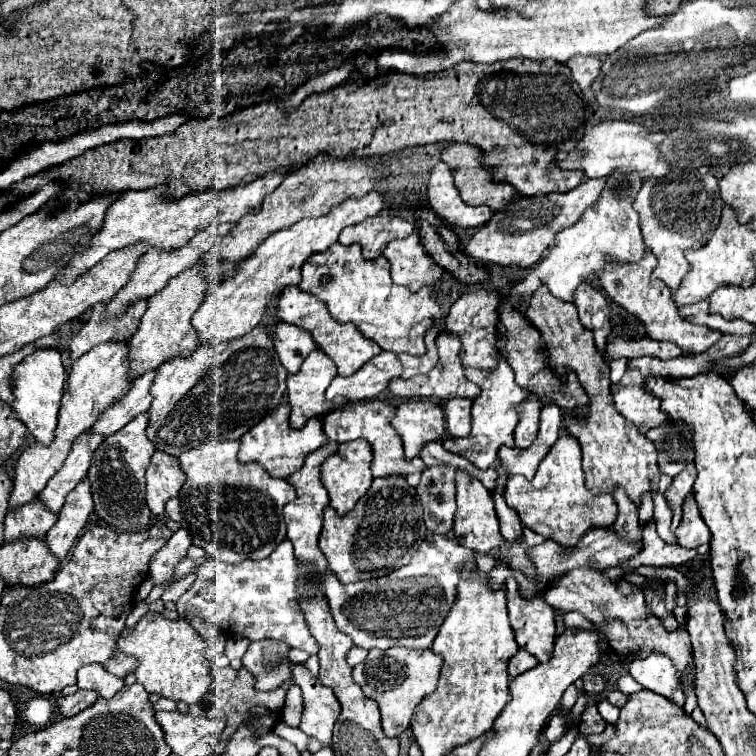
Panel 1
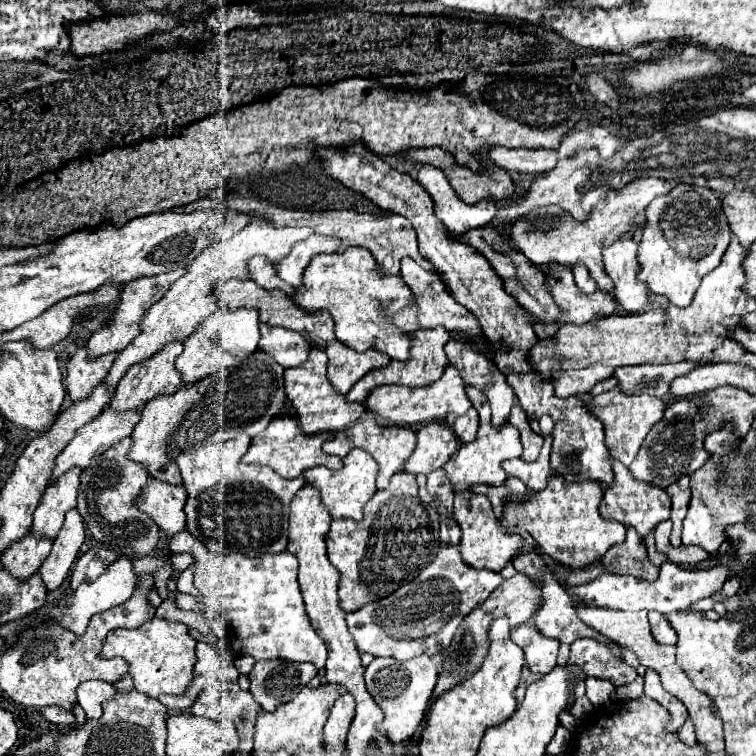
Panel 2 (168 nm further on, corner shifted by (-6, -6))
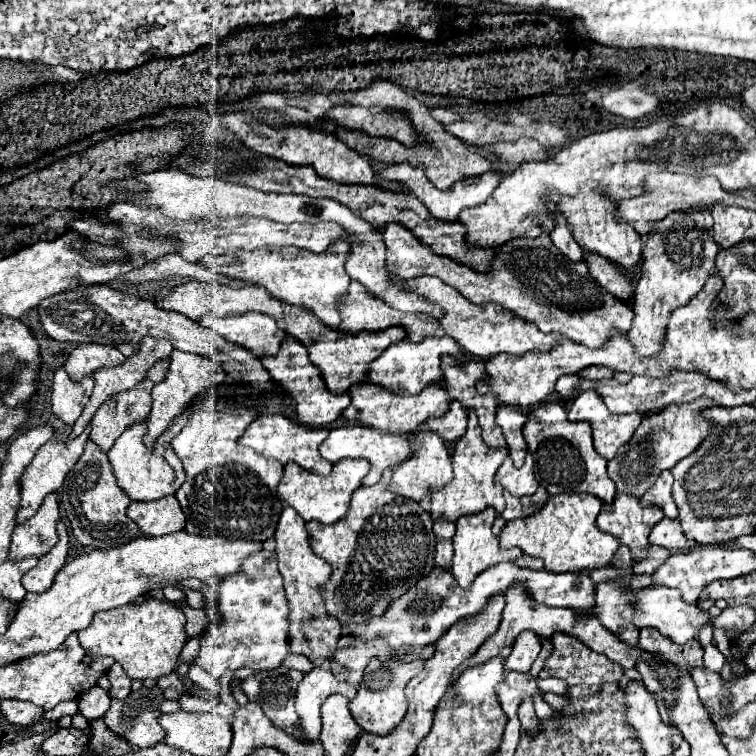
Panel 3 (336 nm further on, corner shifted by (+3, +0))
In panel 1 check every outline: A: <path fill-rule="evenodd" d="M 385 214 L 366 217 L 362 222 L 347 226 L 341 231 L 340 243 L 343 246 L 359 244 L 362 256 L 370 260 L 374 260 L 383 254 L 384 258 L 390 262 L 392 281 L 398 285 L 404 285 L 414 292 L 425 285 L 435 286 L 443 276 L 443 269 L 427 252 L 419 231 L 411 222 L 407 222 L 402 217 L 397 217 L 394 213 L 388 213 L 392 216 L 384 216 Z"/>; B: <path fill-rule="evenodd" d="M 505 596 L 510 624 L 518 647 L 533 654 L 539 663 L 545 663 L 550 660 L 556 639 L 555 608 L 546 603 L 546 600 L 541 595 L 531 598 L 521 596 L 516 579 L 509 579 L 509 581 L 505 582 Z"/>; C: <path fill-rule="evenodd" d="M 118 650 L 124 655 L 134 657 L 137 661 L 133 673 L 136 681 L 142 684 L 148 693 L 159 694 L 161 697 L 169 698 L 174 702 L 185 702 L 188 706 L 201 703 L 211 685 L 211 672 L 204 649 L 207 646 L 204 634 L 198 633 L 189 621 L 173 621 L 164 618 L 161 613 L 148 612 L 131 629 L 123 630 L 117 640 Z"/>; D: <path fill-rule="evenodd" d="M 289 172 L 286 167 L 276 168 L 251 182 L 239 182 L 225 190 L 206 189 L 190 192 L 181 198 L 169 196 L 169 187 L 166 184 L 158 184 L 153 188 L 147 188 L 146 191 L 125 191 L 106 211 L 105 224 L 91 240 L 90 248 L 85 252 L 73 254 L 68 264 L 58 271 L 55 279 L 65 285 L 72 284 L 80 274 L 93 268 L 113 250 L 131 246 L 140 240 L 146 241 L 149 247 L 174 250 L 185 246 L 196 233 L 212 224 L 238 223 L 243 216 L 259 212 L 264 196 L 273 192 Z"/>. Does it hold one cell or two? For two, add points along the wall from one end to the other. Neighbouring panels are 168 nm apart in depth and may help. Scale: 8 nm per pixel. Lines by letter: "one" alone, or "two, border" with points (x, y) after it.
A: two, border (415, 230), (412, 230), (407, 235), (392, 239), (385, 246), (383, 253)
B: one
C: one
D: one

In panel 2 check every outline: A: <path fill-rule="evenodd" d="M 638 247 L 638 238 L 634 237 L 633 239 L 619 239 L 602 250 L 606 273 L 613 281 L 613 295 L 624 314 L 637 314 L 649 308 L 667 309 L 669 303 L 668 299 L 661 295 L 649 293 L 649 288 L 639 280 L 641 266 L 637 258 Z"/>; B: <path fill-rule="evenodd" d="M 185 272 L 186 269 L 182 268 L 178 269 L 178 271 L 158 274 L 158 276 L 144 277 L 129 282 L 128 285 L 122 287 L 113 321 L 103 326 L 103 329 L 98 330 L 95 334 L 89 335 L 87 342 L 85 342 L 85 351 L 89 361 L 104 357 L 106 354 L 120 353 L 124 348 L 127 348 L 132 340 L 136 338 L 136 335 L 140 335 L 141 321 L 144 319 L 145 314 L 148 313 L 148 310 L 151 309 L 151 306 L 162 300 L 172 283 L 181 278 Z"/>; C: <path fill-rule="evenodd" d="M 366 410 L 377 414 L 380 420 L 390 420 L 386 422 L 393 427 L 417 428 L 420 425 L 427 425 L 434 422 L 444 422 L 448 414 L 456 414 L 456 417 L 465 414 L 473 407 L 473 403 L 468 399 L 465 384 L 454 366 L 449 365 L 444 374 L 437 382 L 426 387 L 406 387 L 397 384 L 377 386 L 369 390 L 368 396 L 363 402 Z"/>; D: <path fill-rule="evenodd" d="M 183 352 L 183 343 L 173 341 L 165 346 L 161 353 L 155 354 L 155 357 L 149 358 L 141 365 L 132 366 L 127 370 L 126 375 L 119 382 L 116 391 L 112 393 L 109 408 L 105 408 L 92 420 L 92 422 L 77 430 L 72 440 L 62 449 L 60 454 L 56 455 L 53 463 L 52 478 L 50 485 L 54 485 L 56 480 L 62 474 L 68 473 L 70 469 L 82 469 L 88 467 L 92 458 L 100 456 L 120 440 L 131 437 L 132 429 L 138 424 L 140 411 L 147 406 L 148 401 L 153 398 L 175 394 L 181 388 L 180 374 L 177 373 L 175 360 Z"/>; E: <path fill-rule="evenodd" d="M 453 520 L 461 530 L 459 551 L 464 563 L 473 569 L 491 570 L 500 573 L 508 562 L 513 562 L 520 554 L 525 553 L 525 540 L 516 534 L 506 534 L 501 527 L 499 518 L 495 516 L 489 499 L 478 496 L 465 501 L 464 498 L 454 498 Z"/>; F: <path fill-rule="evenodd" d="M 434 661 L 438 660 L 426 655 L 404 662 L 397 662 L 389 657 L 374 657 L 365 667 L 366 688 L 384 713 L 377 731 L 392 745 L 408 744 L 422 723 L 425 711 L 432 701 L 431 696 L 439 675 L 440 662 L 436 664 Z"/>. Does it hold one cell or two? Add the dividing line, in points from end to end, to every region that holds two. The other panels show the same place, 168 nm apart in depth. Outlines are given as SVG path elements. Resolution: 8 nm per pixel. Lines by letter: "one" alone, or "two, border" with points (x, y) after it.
A: one
B: one
C: one
D: two, border (109, 406), (116, 412), (139, 412)
E: one
F: one

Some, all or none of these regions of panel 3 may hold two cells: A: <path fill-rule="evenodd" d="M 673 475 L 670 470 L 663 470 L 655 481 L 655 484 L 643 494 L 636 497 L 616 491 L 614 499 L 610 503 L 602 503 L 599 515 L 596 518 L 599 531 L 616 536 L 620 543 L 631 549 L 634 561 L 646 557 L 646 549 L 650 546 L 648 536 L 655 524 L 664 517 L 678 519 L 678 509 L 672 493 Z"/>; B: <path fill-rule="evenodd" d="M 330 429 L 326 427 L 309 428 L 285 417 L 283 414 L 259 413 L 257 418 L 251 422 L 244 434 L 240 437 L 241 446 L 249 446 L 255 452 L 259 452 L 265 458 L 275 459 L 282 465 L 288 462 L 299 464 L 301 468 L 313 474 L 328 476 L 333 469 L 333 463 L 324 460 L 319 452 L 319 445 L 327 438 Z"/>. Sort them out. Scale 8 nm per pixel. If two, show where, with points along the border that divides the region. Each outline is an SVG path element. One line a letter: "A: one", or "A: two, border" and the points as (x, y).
A: two, border (640, 497), (644, 504), (658, 506), (664, 516)
B: one

